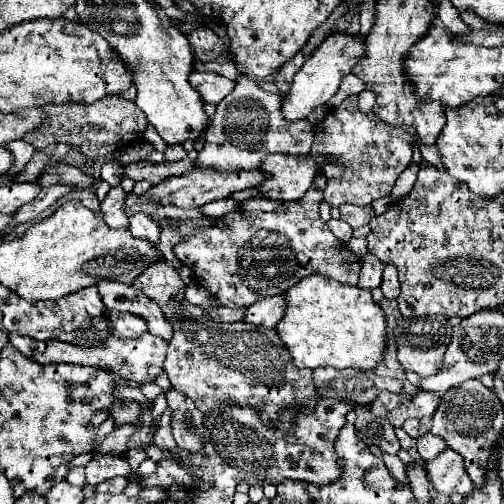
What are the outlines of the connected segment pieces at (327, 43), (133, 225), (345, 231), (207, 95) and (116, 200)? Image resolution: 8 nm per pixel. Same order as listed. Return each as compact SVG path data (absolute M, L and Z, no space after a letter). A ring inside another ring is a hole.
M348 32L328 34L326 40L312 52L312 56L306 58L304 66L294 76L292 88L282 102L282 112L286 120L306 118L316 106L326 104L338 92L342 78L364 58L366 58L366 44L364 44L362 34L356 34L356 36L350 36Z
M136 212L136 214L132 214L130 216L130 234L134 236L134 238L150 238L150 240L154 240L154 242L158 242L158 238L160 238L160 230L158 230L158 226L154 224L154 220L148 216L148 214L144 214L144 212Z
M330 220L328 226L330 226L332 234L334 234L340 242L344 242L344 244L350 242L350 238L352 238L352 228L350 228L350 224L346 224L344 220Z
M192 72L190 84L194 86L194 90L200 92L204 102L212 102L212 104L218 104L220 100L224 100L224 96L228 96L236 86L234 80L228 80L212 72Z
M120 186L112 188L110 194L104 198L104 202L100 204L100 212L102 212L102 218L108 226L112 228L128 228L128 216L126 212L122 210L124 206L124 190Z

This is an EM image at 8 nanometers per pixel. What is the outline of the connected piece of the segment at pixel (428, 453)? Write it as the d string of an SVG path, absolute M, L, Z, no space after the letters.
M424 434L420 440L418 440L418 454L422 456L422 460L434 460L440 452L444 452L446 450L446 440L442 440L442 438L438 438L438 436L434 436L434 434Z

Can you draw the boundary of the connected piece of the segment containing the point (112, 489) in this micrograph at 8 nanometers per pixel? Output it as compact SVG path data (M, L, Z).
M116 476L116 478L106 480L106 482L102 482L100 486L96 486L96 492L104 492L104 494L120 494L126 486L128 486L128 478Z

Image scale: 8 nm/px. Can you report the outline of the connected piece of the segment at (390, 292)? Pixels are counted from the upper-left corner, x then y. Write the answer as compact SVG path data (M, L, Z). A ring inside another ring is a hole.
M384 264L384 276L382 276L382 292L384 298L396 300L400 294L400 280L398 280L398 270L390 264Z

